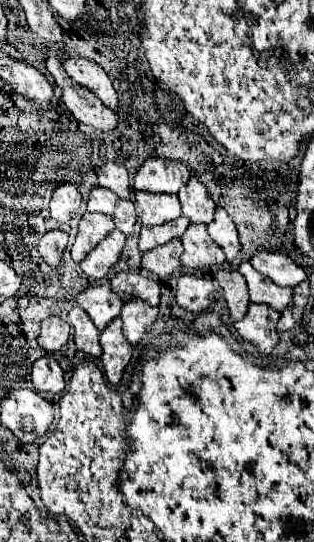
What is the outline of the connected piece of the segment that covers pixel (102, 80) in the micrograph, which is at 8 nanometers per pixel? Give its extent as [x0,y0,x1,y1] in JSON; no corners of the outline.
[62,55,118,111]

